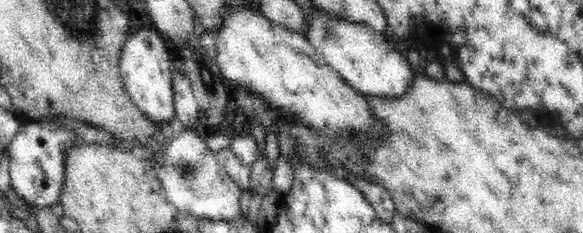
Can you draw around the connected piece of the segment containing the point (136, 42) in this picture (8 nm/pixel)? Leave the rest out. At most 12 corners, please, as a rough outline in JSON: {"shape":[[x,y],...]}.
{"shape":[[158,32],[121,46],[119,73],[153,122],[175,119],[172,69]]}

